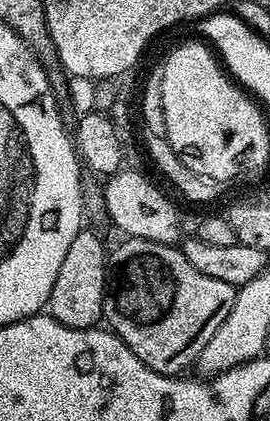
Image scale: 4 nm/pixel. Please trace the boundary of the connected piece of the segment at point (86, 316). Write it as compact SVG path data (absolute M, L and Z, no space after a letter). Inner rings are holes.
M82 230L74 234L66 259L58 269L58 279L46 305L47 315L71 328L95 328L104 314L104 282L108 271L108 252L104 240L96 232Z

